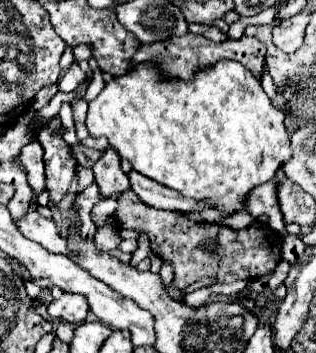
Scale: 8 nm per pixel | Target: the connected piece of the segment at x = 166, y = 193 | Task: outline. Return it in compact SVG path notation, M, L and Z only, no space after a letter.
M135 170L127 174L130 180L130 189L148 206L156 206L156 208L164 208L164 210L180 210L180 212L198 212L198 210L210 208L208 202L196 202L192 198L178 196L178 192L174 192L172 188L166 188Z

